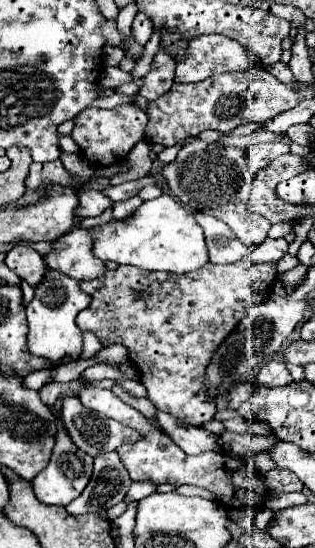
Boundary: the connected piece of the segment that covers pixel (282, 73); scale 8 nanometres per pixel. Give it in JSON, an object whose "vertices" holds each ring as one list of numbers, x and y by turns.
{"vertices":[[277,61,277,63,269,65,267,71,269,71,271,75,275,75,275,77,277,77,279,81,283,81,283,83,291,83,291,81,293,81,293,75,291,75,291,69,289,69,289,63]]}

